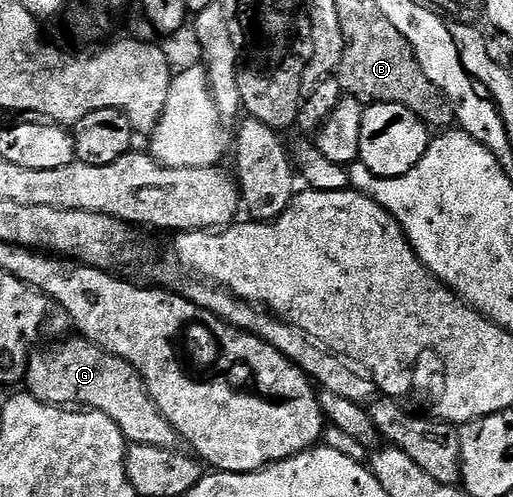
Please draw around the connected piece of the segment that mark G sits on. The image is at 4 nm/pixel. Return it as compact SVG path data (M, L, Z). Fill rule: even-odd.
M69 339L53 342L57 344L42 343L30 352L23 381L24 387L29 387L26 388L28 395L39 398L39 402L107 414L107 418L119 426L129 444L177 448L179 437L176 430L167 418L163 418L159 406L155 406L139 373L123 358L104 352L89 340Z

